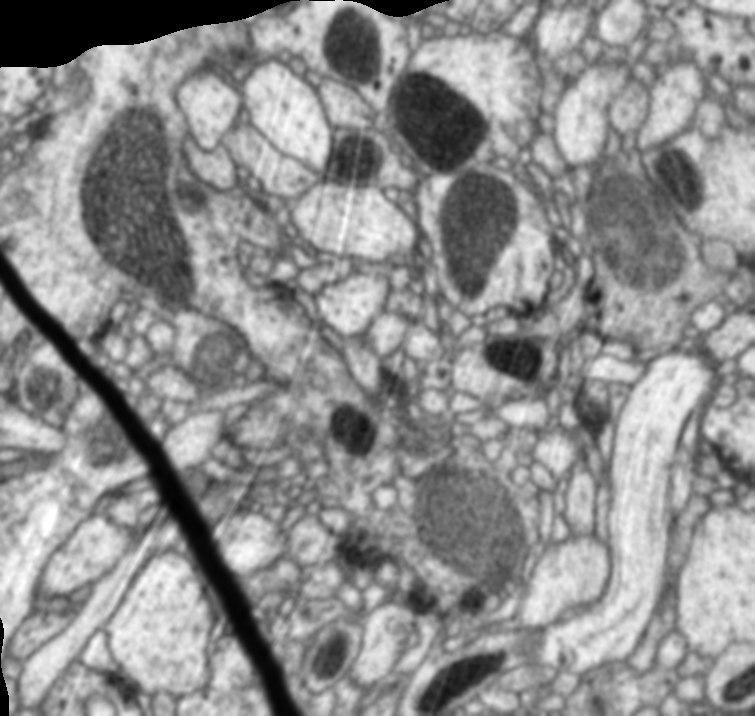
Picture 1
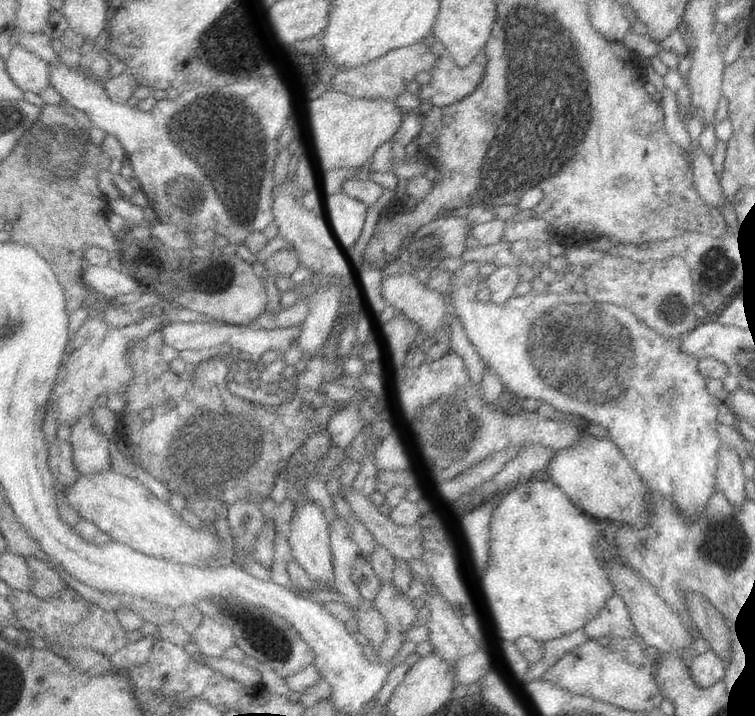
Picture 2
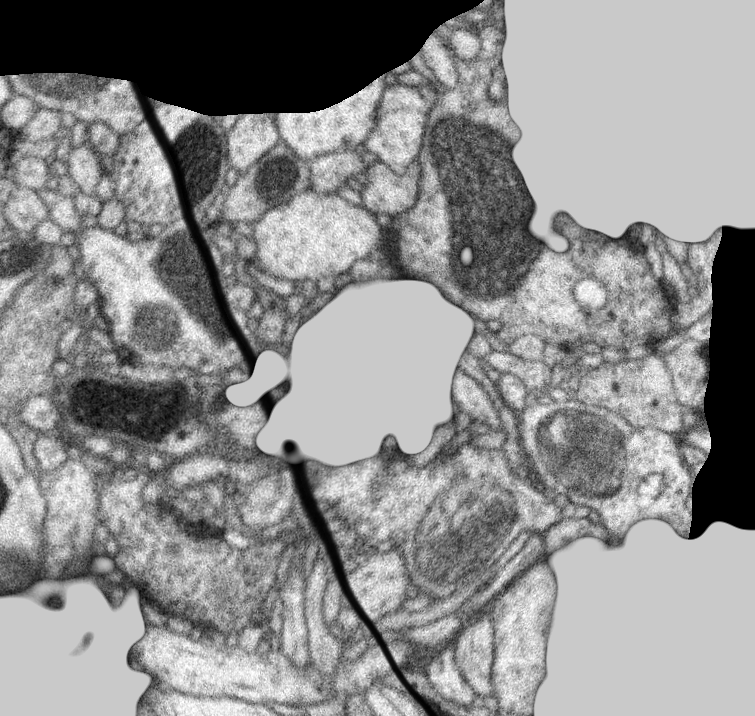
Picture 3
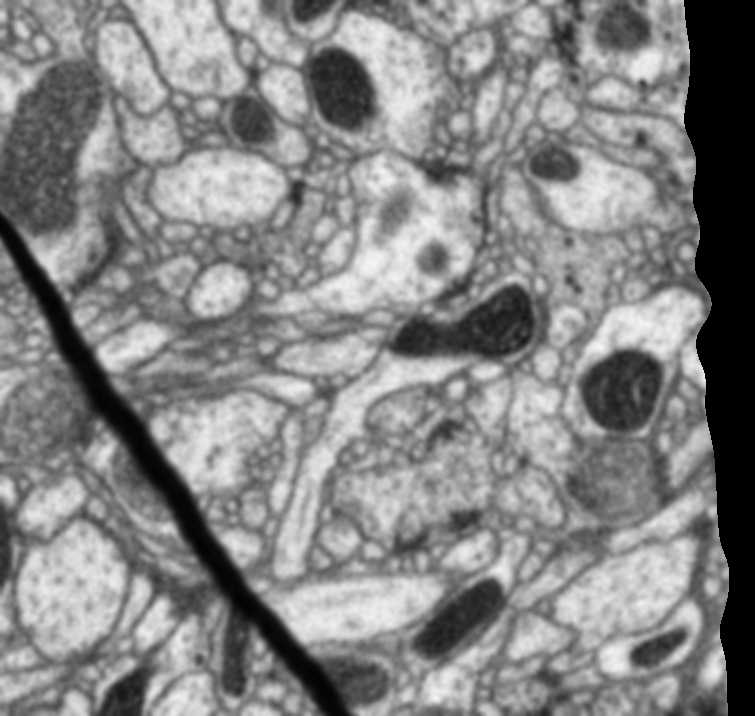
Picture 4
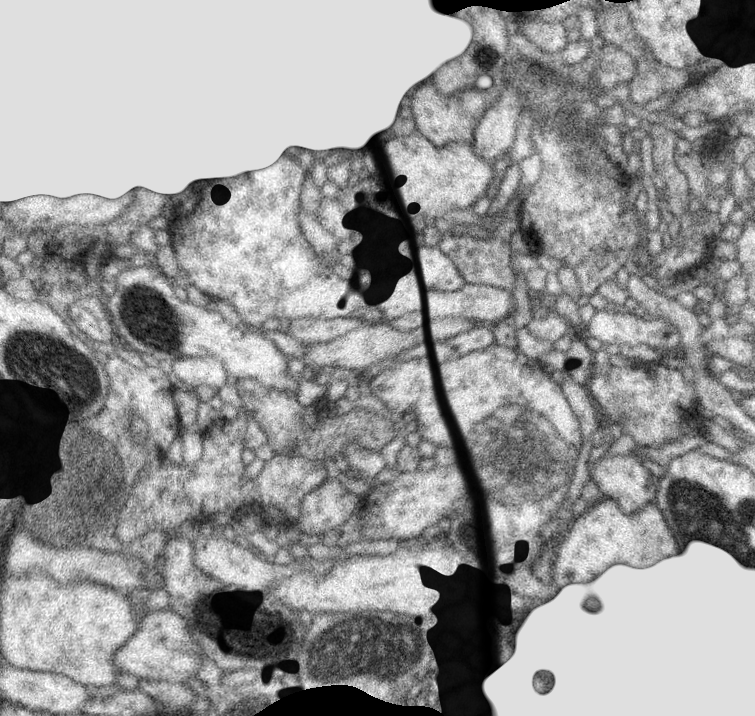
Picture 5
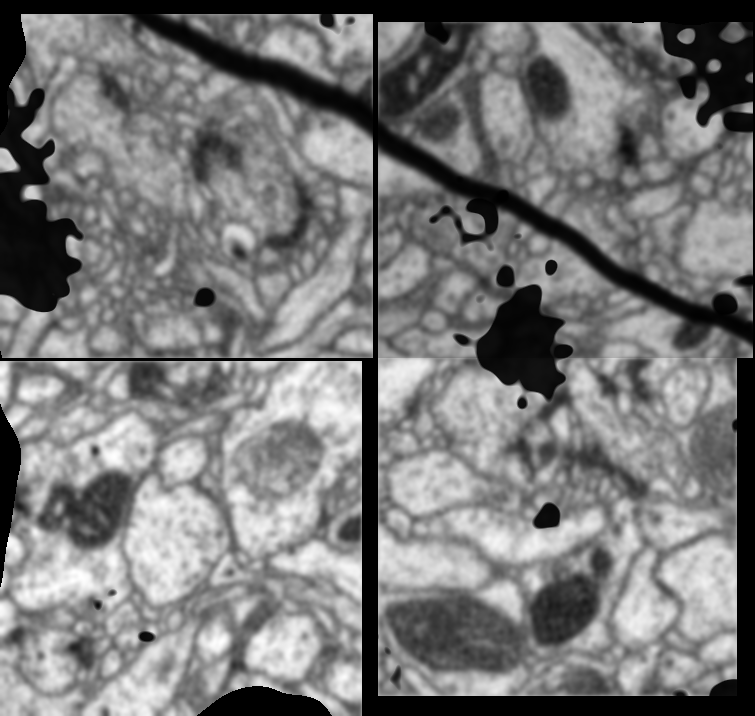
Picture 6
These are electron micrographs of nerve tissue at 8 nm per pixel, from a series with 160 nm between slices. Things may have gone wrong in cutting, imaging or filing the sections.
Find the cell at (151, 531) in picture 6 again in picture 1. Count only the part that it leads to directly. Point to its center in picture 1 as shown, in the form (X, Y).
(158, 637)

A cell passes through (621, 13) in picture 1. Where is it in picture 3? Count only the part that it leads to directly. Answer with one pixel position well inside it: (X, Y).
(32, 173)

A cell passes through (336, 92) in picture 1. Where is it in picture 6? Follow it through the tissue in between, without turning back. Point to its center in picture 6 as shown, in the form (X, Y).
(504, 117)

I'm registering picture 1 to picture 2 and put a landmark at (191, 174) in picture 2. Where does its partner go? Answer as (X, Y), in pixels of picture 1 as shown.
(505, 256)

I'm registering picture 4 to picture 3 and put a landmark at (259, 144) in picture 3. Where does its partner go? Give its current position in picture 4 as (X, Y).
(277, 95)

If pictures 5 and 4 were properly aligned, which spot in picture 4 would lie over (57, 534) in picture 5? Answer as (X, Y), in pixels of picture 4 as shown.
(626, 520)

